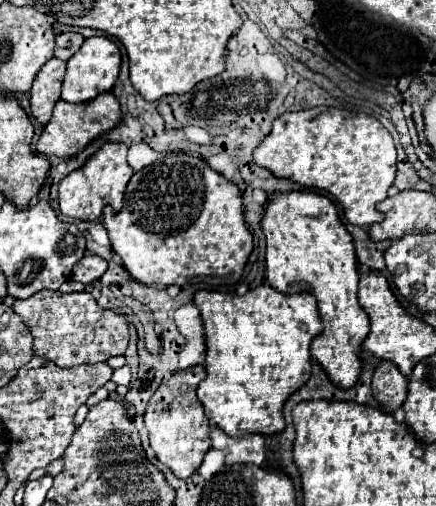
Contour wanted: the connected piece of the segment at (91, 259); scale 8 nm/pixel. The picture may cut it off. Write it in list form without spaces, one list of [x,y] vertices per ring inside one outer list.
[[[85,255],[79,261],[79,265],[73,267],[71,279],[79,281],[83,285],[89,285],[89,283],[97,281],[105,271],[107,271],[107,261],[103,257],[99,257],[99,255]]]

